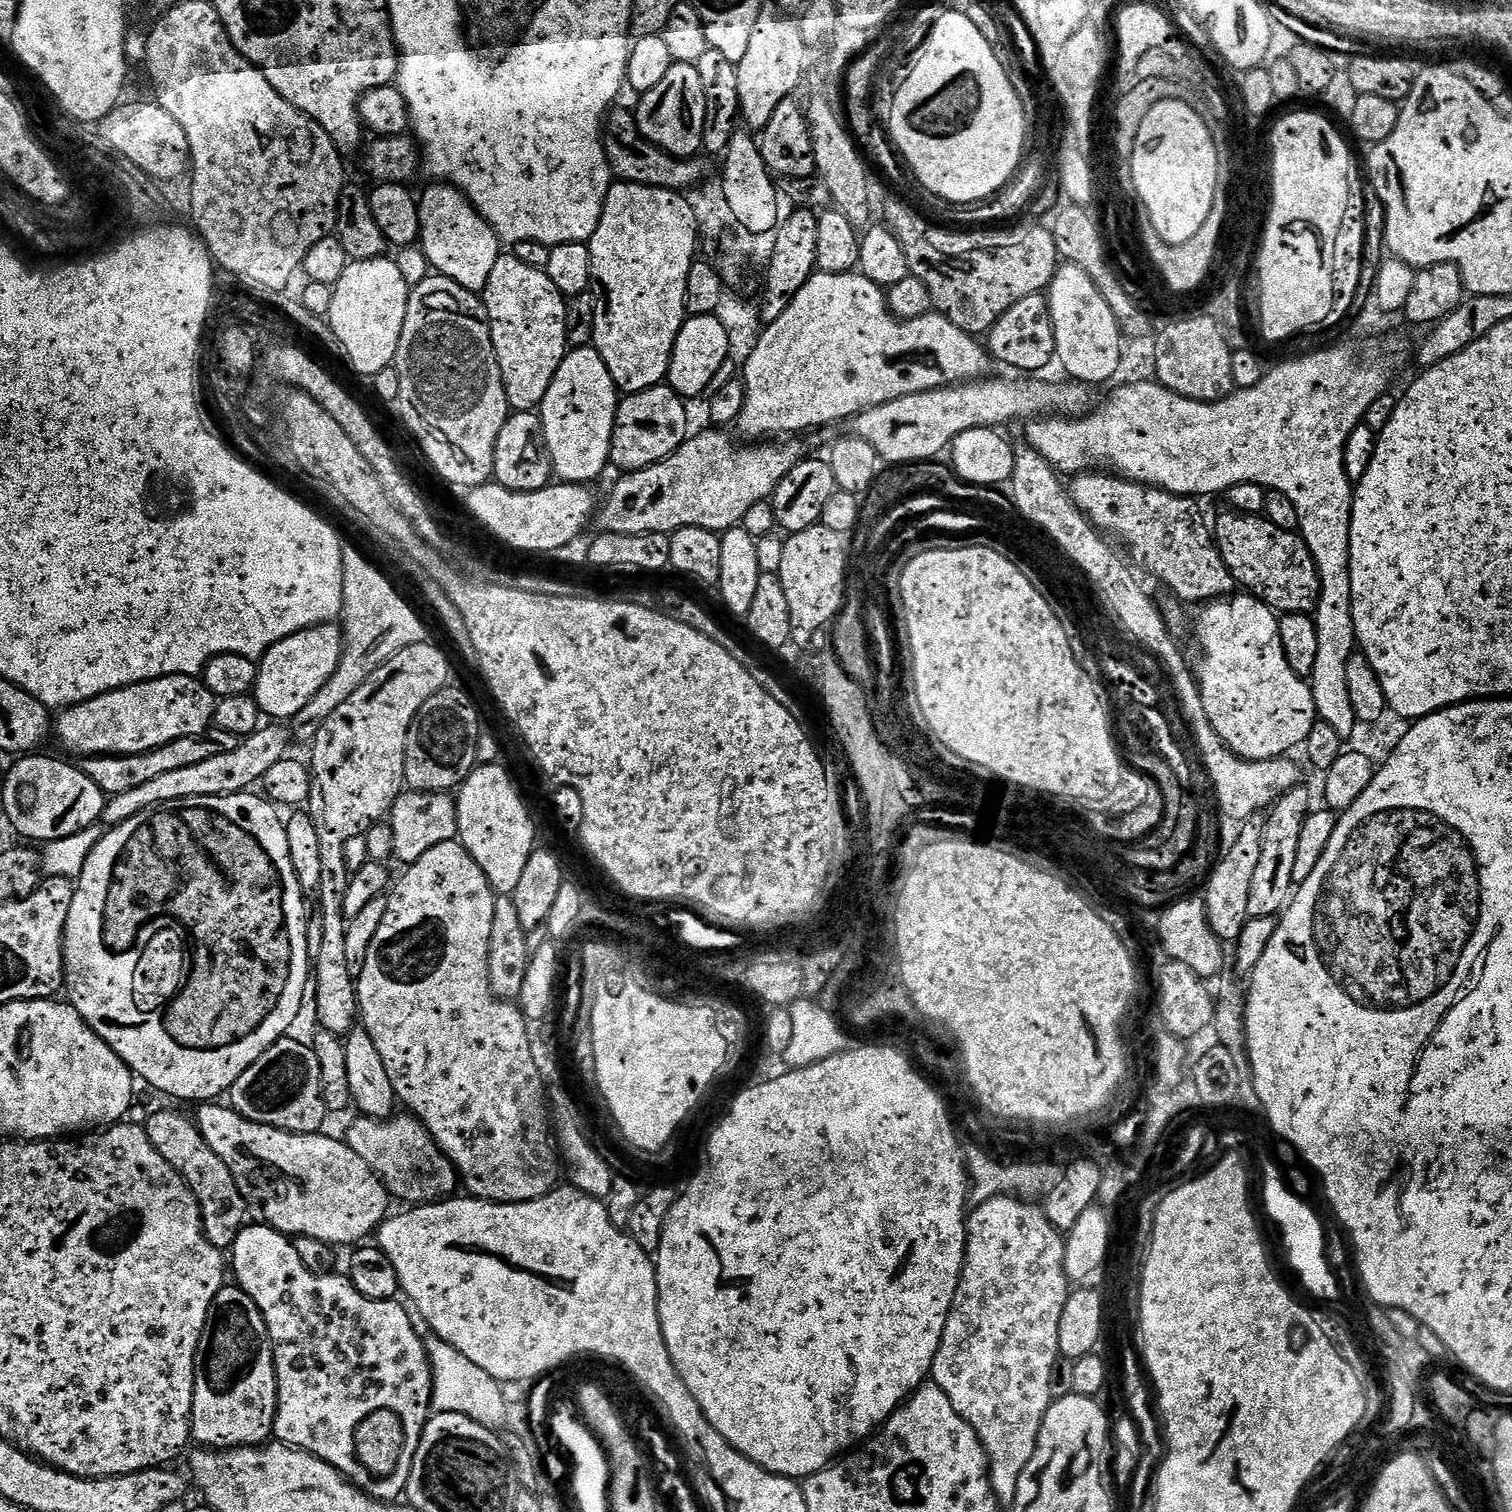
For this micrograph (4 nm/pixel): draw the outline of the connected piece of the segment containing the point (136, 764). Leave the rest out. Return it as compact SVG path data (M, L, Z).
M213 726L205 735L178 738L166 746L149 752L139 752L129 756L90 756L83 761L82 767L94 782L94 786L101 788L105 797L111 798L118 794L126 794L126 790L135 790L162 774L182 770L186 766L195 766L198 762L206 762L206 758L215 758L218 754L227 754L229 750L234 750L237 743L238 737L234 734L226 734L226 730Z

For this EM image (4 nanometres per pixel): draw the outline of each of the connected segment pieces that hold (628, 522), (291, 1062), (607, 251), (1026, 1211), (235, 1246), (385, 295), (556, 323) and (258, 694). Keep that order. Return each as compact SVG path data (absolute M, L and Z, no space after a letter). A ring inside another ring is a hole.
M712 430L716 432L700 432L693 435L691 438L684 441L684 445L681 446L677 452L670 454L662 462L657 464L651 464L648 468L643 468L637 472L629 472L621 475L620 481L613 486L608 492L608 497L603 497L602 503L599 505L598 511L594 517L594 524L597 529L613 532L614 534L646 534L647 532L666 532L674 533L683 528L701 528L702 530L710 530L717 534L723 534L728 531L729 528L735 528L741 523L746 514L746 510L750 510L750 506L755 506L760 500L768 500L772 493L775 492L778 482L782 482L782 478L786 478L786 474L790 474L790 470L794 470L794 466L798 466L801 460L805 459L806 452L804 452L803 439L800 438L788 438L783 442L748 442L740 445L736 445L730 437L727 436L727 431L724 430Z
M285 1038L274 1042L238 1079L230 1089L231 1107L235 1108L244 1119L255 1124L265 1124L281 1128L287 1132L310 1134L323 1129L324 1119L330 1116L328 1107L322 1102L322 1074L318 1074L318 1058L314 1058L314 1050L300 1040Z
M621 182L609 188L598 230L587 241L592 267L590 291L596 299L592 344L621 393L641 392L665 383L674 342L686 319L686 278L690 278L690 266L698 258L696 236L694 210L683 191Z
M1012 1194L992 1196L988 1200L979 1201L975 1205L977 1208L973 1207L967 1213L968 1245L964 1251L964 1269L960 1275L958 1290L954 1294L952 1309L948 1311L946 1330L942 1334L942 1342L938 1346L938 1354L934 1358L930 1373L931 1383L937 1384L944 1391L946 1398L950 1398L951 1404L954 1405L954 1410L958 1410L958 1414L966 1418L966 1422L970 1422L974 1434L978 1434L988 1455L988 1477L992 1479L992 1489L1001 1506L1015 1505L1018 1478L1022 1478L1022 1470L1026 1470L1026 1466L1030 1466L1030 1458L1034 1458L1034 1450L1038 1442L1038 1434L1042 1430L1042 1422L1046 1418L1046 1410L1053 1402L1050 1394L1050 1373L1054 1370L1054 1362L1061 1359L1058 1325L1062 1323L1062 1310L1066 1310L1066 1302L1070 1295L1070 1281L1064 1269L1065 1237L1050 1222L1050 1218L1046 1218L1043 1207L1039 1203L1027 1204L1024 1200L1016 1199L1020 1198Z
M255 1223L240 1229L230 1249L230 1268L236 1271L235 1283L250 1294L250 1298L254 1298L272 1340L278 1382L278 1406L272 1427L275 1439L324 1460L332 1456L328 1448L348 1452L348 1460L352 1460L352 1468L360 1472L360 1480L374 1481L376 1476L368 1471L368 1464L361 1461L360 1452L354 1446L358 1420L374 1408L392 1406L404 1416L408 1432L404 1458L396 1470L408 1468L408 1460L414 1462L414 1454L432 1408L432 1363L428 1351L424 1349L425 1337L416 1333L417 1321L413 1313L399 1299L375 1300L358 1294L347 1275L335 1276L336 1272L332 1270L312 1273L298 1258L289 1237L266 1223Z
M395 259L353 260L338 278L332 289L332 301L327 314L327 322L336 335L336 343L348 355L352 368L360 376L371 378L382 370L393 367L398 350L398 342L402 338L402 322L406 322L408 294L410 285L402 278L402 270L398 270Z
M502 254L498 262L494 262L494 270L490 270L490 282L486 282L482 299L488 312L488 325L508 407L512 412L536 412L546 398L546 390L550 390L550 382L554 382L554 374L558 374L560 363L570 351L566 338L566 298L556 289L554 282L550 282L545 269L526 266L526 262L514 254Z
M336 622L319 624L313 628L295 632L290 634L290 638L282 638L277 644L270 646L270 650L264 656L259 657L256 670L254 695L261 713L276 722L291 721L293 716L306 707L306 702L310 702L310 698L314 698L314 694L318 694L318 690L322 690L322 686L330 682L330 674L334 674L334 670L338 668L343 649L344 633L341 625Z

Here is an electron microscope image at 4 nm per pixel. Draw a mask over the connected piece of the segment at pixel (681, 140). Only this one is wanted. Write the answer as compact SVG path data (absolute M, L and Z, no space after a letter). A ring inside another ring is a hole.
M673 62L666 78L654 86L654 90L639 97L640 105L634 108L637 126L642 136L654 146L668 152L672 157L692 158L703 149L702 130L706 126L706 90L702 90L702 74L698 74L695 64L677 64Z

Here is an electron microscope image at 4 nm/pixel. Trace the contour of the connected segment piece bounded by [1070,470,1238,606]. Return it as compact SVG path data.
M1088 470L1083 474L1077 475L1076 480L1073 482L1072 486L1070 484L1070 493L1072 500L1077 504L1077 506L1084 512L1087 516L1089 522L1093 527L1099 530L1101 533L1108 534L1108 531L1112 531L1122 543L1128 547L1128 552L1133 556L1134 559L1140 560L1140 564L1153 576L1156 580L1161 580L1174 595L1180 600L1185 600L1188 604L1196 604L1195 606L1203 606L1209 602L1215 602L1221 598L1227 598L1237 591L1238 581L1232 577L1230 570L1226 566L1226 562L1222 558L1222 554L1216 549L1216 541L1214 539L1213 529L1204 521L1204 516L1200 513L1200 508L1195 499L1186 496L1176 496L1172 492L1167 492L1164 488L1153 488L1150 484L1138 484L1135 480L1125 480L1123 476L1119 474L1109 474L1104 470Z

